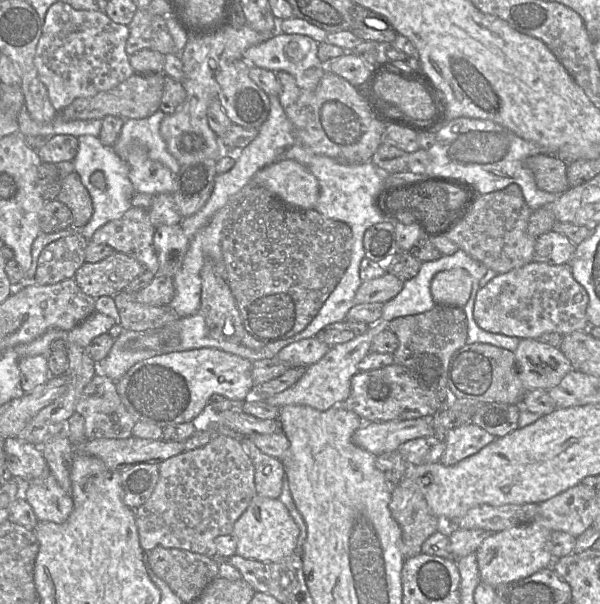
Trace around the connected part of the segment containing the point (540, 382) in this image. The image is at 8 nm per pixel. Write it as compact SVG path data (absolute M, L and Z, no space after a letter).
M521 339L514 354L519 378L527 391L549 390L573 370L560 348L543 344L537 339Z

